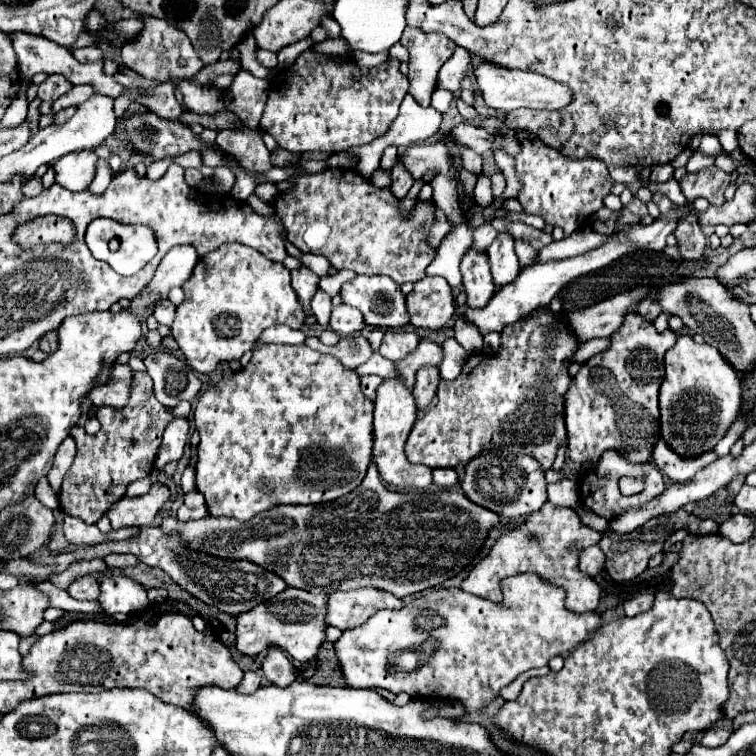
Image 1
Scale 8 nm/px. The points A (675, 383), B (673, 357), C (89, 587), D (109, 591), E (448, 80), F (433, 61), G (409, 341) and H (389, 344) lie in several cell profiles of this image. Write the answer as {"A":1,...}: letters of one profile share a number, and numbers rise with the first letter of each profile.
{"A":1,"B":1,"C":2,"D":3,"E":4,"F":5,"G":6,"H":6}

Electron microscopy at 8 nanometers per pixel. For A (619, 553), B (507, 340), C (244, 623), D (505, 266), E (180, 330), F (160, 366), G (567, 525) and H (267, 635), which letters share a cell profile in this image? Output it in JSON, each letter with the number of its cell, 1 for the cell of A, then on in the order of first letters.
{"A":1,"B":2,"C":3,"D":4,"E":5,"F":6,"G":7,"H":3}

